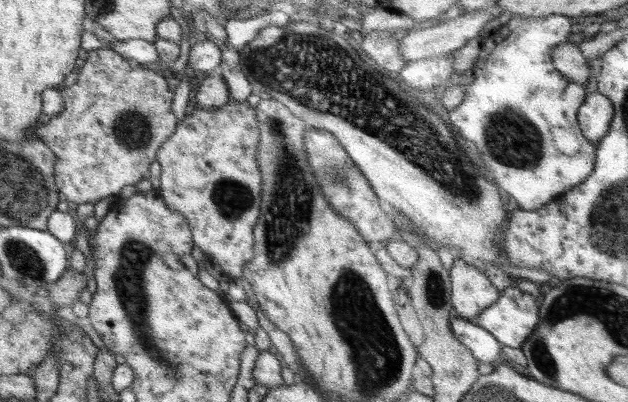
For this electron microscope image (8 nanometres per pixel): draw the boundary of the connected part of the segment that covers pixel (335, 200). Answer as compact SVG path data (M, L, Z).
M307 127L303 135L303 145L305 153L308 155L308 161L310 161L310 169L322 189L322 195L330 201L330 207L334 211L338 211L342 217L348 219L355 225L358 230L360 237L368 243L371 241L389 241L390 239L396 238L396 226L391 220L391 217L381 208L382 202L376 192L371 188L371 183L363 176L363 173L358 169L358 166L351 159L346 150L340 145L340 142L326 130Z

